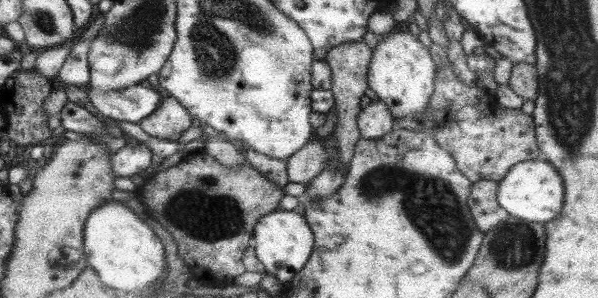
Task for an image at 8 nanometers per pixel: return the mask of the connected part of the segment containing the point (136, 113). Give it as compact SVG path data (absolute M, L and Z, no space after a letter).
M134 84L118 91L101 92L86 85L88 101L98 113L115 121L139 123L158 107L160 95L147 84Z

